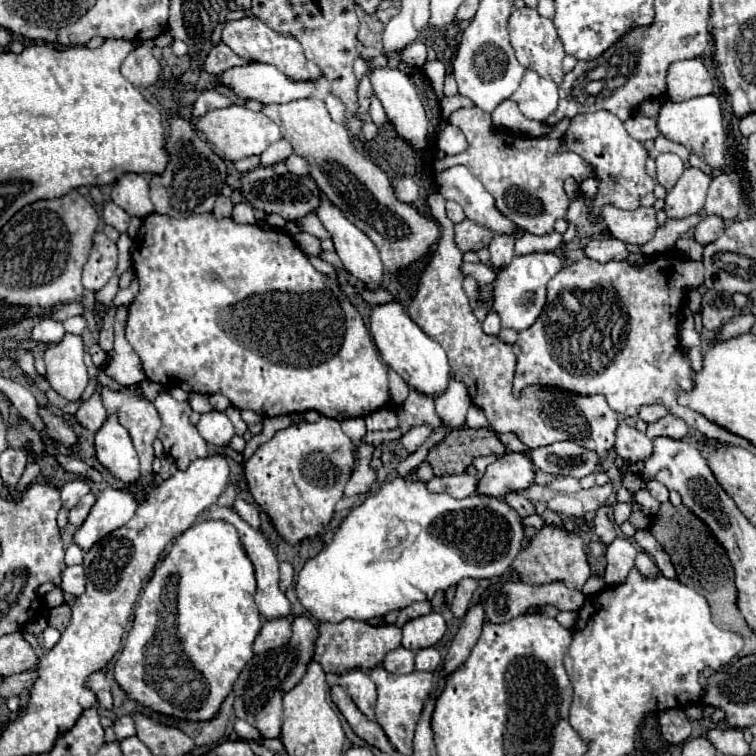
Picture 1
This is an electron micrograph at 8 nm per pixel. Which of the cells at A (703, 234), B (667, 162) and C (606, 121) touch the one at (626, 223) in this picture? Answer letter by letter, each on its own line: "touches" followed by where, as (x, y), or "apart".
A: apart
B: apart
C: touches (616, 206)

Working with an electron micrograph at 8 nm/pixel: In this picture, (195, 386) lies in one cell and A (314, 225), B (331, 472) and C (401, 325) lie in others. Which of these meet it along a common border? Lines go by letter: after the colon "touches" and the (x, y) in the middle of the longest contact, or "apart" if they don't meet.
A: touches (287, 233)
B: touches (331, 418)
C: touches (377, 348)

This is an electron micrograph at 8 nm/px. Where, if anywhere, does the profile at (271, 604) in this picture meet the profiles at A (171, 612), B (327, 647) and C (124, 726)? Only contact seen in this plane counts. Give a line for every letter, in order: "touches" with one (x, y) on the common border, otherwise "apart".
A: touches (247, 556)
B: apart
C: apart

